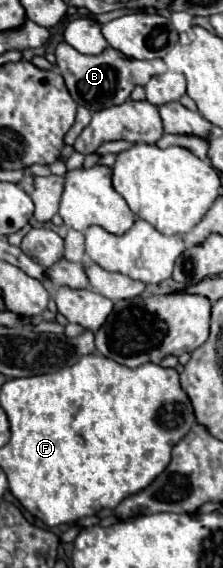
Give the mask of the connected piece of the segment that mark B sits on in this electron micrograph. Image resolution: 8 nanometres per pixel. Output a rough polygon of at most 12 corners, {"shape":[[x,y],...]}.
{"shape":[[110,46],[96,56],[54,50],[70,96],[90,112],[126,102],[168,70]]}

